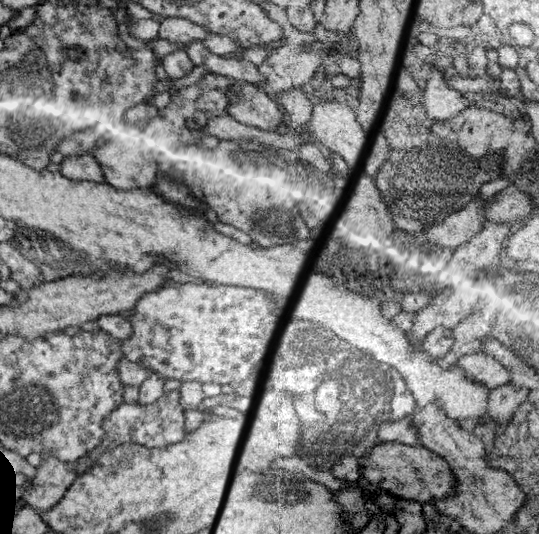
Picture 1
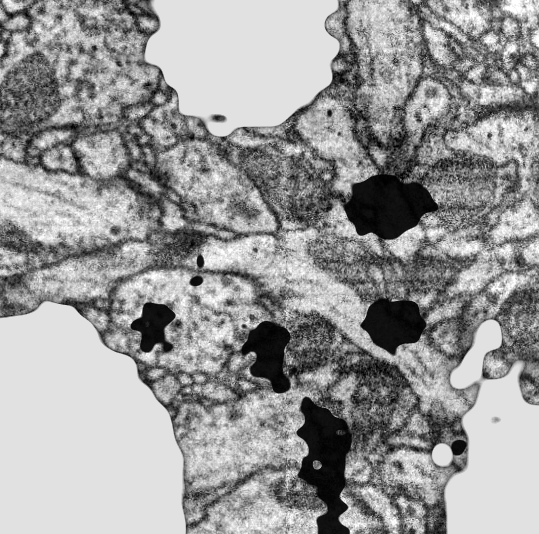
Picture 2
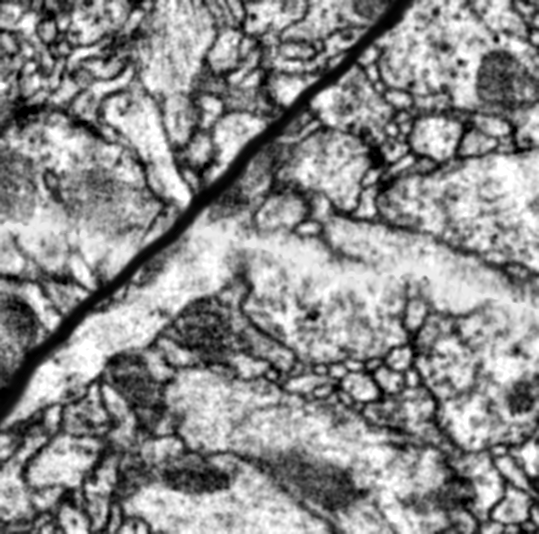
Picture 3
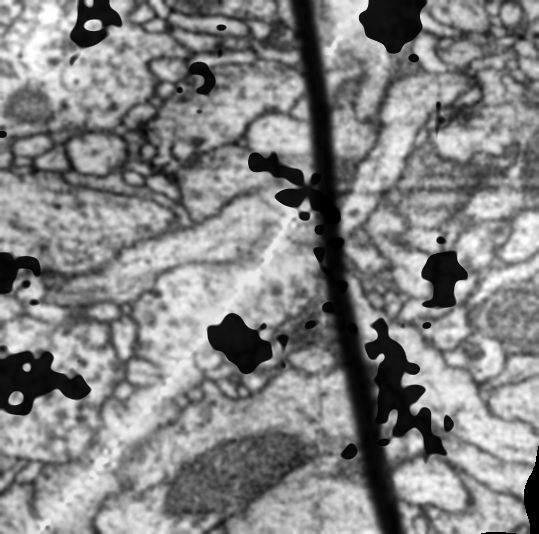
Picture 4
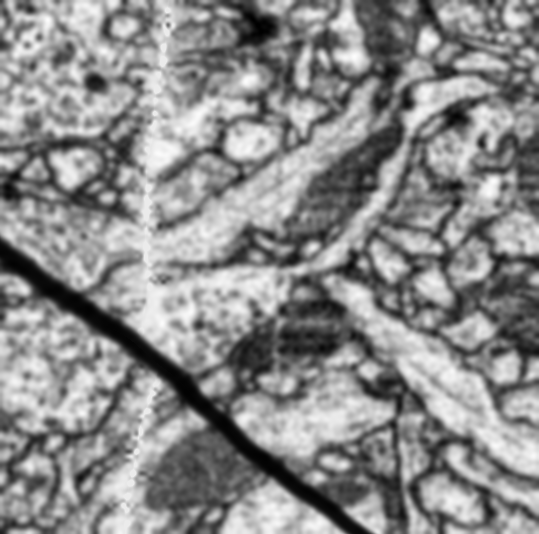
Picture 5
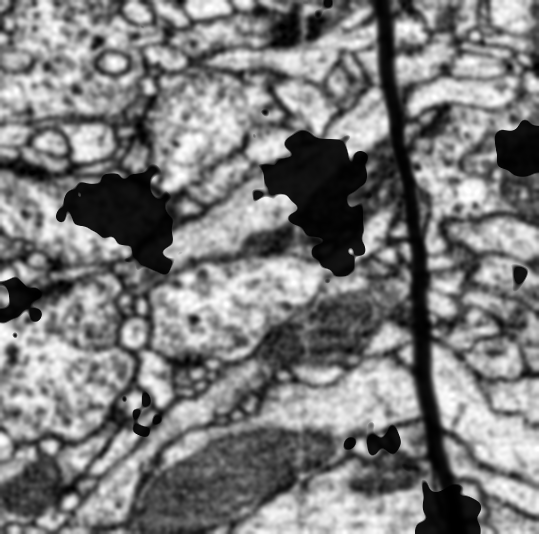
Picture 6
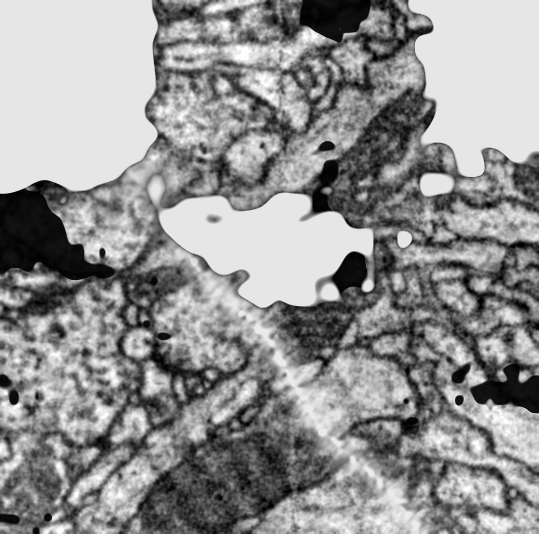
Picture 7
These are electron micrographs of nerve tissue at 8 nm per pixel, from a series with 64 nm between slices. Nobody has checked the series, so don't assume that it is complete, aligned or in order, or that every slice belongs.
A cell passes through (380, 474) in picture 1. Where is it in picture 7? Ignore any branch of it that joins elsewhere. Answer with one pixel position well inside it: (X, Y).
(462, 486)

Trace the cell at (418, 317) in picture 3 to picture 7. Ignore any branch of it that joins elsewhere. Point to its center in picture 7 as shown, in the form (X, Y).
(141, 344)

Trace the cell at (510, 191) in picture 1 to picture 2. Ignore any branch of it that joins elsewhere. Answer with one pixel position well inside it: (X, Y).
(518, 224)

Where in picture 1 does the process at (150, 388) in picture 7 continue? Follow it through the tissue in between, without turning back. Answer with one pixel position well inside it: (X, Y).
(130, 374)

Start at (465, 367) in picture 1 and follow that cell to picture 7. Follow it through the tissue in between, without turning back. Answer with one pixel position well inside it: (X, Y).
(514, 344)

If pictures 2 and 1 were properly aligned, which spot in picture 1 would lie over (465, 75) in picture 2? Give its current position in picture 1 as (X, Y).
(442, 67)

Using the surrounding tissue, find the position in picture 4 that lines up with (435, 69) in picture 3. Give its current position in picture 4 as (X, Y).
(99, 90)

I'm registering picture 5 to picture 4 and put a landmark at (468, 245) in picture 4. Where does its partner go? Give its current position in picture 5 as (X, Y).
(473, 249)

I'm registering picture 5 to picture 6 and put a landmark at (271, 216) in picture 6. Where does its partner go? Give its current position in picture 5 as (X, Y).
(252, 223)

